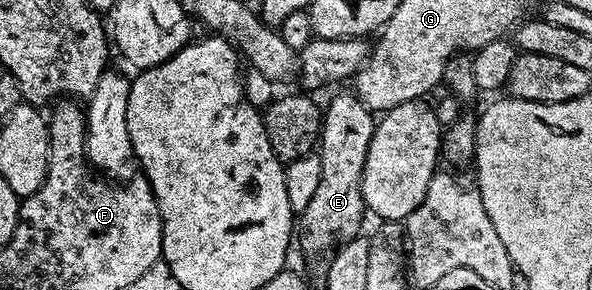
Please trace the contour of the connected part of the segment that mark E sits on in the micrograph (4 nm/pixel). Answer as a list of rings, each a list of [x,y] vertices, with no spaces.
[[[355,92],[334,95],[329,100],[328,106],[326,102],[318,143],[318,153],[322,160],[322,176],[318,180],[318,188],[314,192],[310,204],[306,204],[304,213],[298,218],[301,230],[300,236],[298,234],[298,246],[300,242],[302,253],[309,254],[312,258],[320,258],[323,254],[331,255],[338,246],[336,238],[347,240],[355,238],[361,233],[360,225],[364,222],[364,214],[366,215],[362,196],[362,172],[368,167],[366,152],[370,152],[370,140],[376,135],[376,124],[377,119],[374,117],[373,111],[368,109],[368,105]]]

